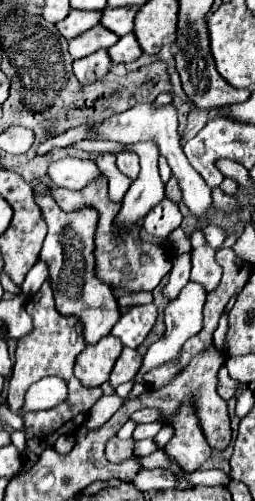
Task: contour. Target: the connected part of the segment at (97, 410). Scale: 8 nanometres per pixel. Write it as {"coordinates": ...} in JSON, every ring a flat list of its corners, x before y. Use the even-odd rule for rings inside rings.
{"coordinates":[[103,395,88,411,85,426,90,430,100,428,122,406,126,399,118,395]]}

